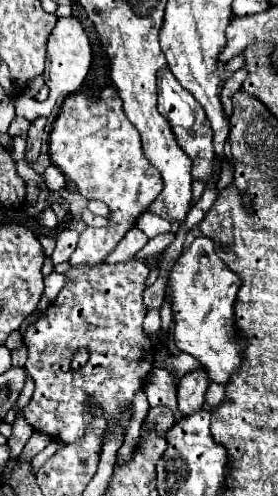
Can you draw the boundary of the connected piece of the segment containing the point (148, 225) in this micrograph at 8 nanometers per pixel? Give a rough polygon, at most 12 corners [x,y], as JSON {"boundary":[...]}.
{"boundary":[[148,214],[136,226],[148,232],[148,238],[170,232],[170,222]]}

